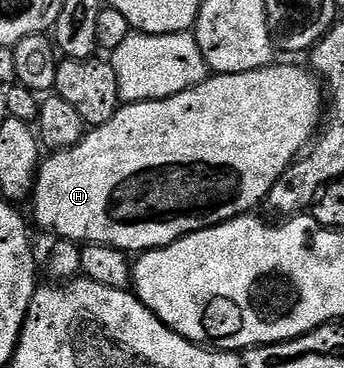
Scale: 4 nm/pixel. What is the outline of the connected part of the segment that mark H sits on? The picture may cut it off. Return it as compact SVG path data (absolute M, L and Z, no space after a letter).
M273 63L266 66L264 69L259 69L258 71L246 71L245 73L217 73L215 75L210 75L201 85L195 85L190 87L186 91L182 91L178 95L173 97L168 97L165 101L133 101L131 103L125 104L121 109L117 111L114 115L114 119L110 119L110 123L105 125L98 125L89 128L85 132L84 137L81 141L74 146L73 149L61 149L59 151L53 152L51 155L45 156L40 163L40 171L36 174L36 187L32 191L32 196L30 198L30 206L32 205L32 213L36 216L36 221L45 229L48 233L57 233L55 236L57 238L74 241L77 243L83 243L84 245L109 245L115 249L123 249L125 253L129 255L139 255L150 249L161 249L166 247L170 243L174 243L178 239L182 239L186 235L191 233L197 233L203 229L209 229L215 225L220 225L223 221L232 221L236 217L243 217L245 215L251 214L252 209L256 204L263 202L267 198L268 194L271 193L274 186L276 186L277 181L279 181L281 175L292 166L293 161L297 160L307 150L310 142L315 138L318 130L322 125L322 118L326 112L326 94L324 92L324 86L317 74L313 73L311 68L305 67L303 64L300 65L279 65L279 63Z

